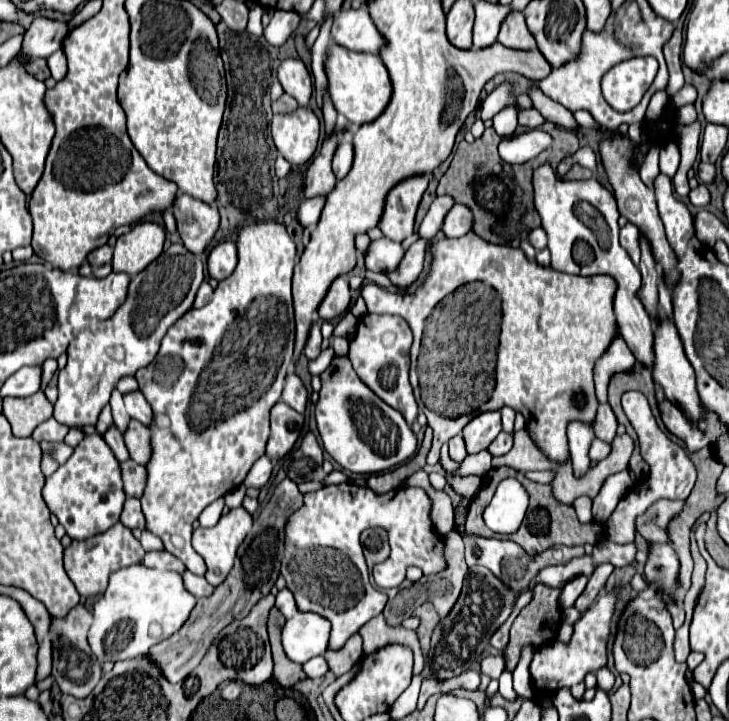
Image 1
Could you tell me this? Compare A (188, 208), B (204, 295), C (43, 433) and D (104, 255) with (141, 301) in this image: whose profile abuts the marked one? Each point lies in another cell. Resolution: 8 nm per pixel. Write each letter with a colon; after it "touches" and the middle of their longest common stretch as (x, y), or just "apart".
A: touches (191, 251)
B: touches (196, 294)
C: touches (60, 422)
D: apart

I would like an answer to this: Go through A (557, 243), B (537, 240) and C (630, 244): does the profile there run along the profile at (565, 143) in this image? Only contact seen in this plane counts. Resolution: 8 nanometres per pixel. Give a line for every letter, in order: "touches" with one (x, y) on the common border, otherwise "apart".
A: touches (533, 189)
B: touches (532, 230)
C: apart

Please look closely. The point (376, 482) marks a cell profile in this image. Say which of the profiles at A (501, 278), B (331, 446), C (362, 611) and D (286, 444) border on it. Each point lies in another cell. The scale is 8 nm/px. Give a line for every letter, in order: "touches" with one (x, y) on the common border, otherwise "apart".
A: touches (428, 453)
B: touches (395, 467)
C: touches (383, 493)
D: apart

